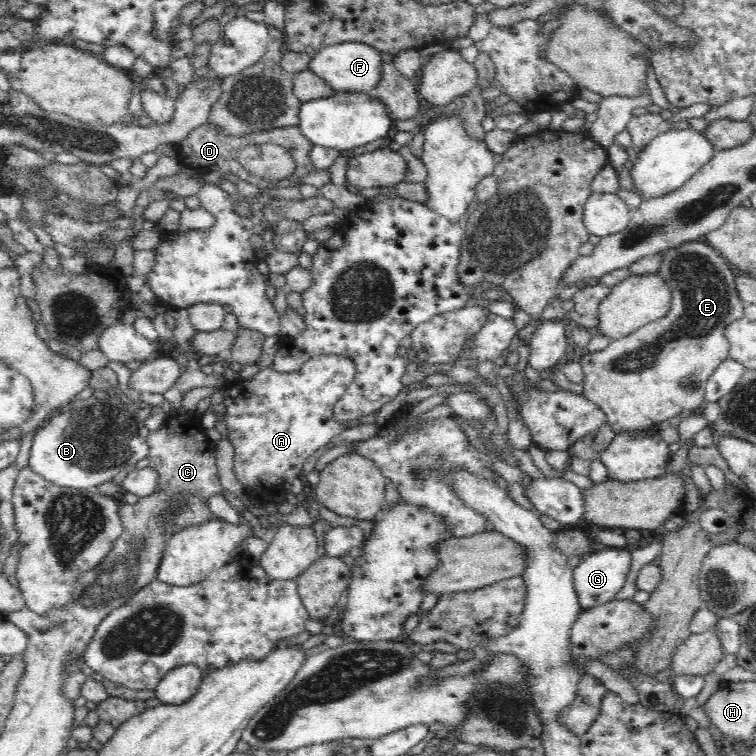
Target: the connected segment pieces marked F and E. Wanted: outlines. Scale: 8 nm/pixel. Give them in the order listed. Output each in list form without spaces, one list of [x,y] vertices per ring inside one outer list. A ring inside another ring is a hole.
[[[341,42],[326,46],[312,55],[308,69],[337,92],[373,93],[382,81],[382,62],[382,56],[376,47],[363,42]]]
[[[702,239],[663,251],[662,266],[657,272],[662,275],[672,293],[668,314],[628,336],[611,340],[603,350],[588,353],[581,359],[585,373],[583,395],[606,414],[607,423],[614,428],[616,435],[622,431],[654,429],[660,422],[670,420],[684,410],[692,411],[704,405],[708,378],[729,358],[730,341],[725,335],[727,327],[730,322],[745,317],[746,303],[740,299],[734,281],[737,271]]]

